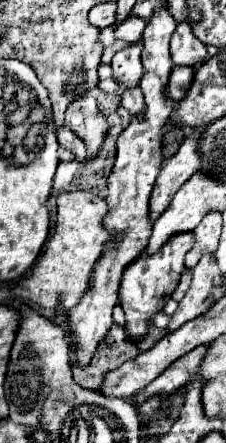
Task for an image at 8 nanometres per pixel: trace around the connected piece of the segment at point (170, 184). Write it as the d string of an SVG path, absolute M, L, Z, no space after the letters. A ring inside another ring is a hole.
M196 130L190 138L186 138L180 146L180 150L166 160L166 164L160 170L160 176L154 184L152 196L150 196L150 212L152 212L152 222L168 208L172 202L172 196L188 182L188 178L200 168L200 154L198 154L198 140L200 132Z

